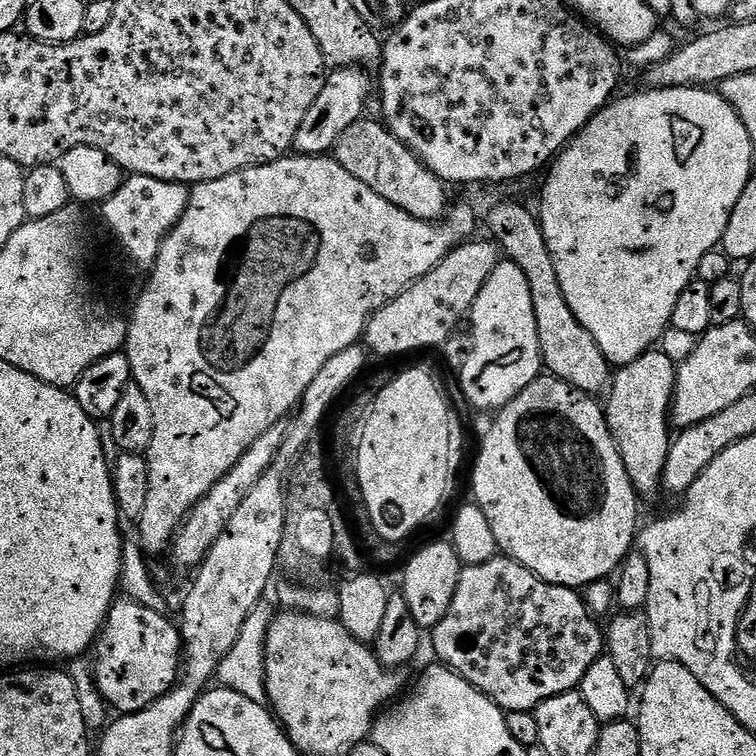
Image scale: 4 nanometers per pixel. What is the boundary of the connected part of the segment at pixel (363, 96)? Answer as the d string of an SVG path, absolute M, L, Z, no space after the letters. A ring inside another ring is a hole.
M359 66L350 68L333 68L324 77L324 85L318 98L314 98L314 106L306 110L306 118L302 118L302 126L298 126L295 151L301 156L323 156L331 153L336 147L338 138L354 126L365 115L364 107L368 104L369 73Z

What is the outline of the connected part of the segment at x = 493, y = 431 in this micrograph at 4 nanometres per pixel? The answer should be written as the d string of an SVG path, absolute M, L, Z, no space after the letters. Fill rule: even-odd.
M541 374L534 382L530 382L530 386L526 386L526 390L522 390L522 394L518 394L504 408L499 409L495 416L496 421L489 426L488 433L480 444L480 453L476 456L476 465L472 468L471 499L481 508L487 521L490 522L497 549L511 560L517 560L522 566L526 566L538 578L563 588L584 590L599 580L608 580L619 569L620 563L625 560L629 552L633 551L637 543L636 503L638 503L638 497L630 482L630 474L626 474L626 466L622 462L618 446L608 429L608 418L601 401L595 396L589 396L588 393L570 386L557 376Z

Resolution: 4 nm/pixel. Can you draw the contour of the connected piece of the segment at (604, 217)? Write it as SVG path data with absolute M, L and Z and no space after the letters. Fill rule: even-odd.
M704 86L645 87L643 91L632 92L629 96L617 95L601 108L598 114L594 114L594 118L590 118L590 122L582 131L576 133L560 149L547 169L548 177L544 180L544 189L540 192L540 208L538 207L540 229L546 238L550 258L554 258L554 270L558 270L558 282L562 282L562 294L570 310L574 310L574 318L578 318L578 322L582 322L582 326L590 330L594 342L598 342L604 355L616 366L634 362L645 352L659 345L660 339L664 337L664 331L672 323L678 294L686 290L689 282L697 279L698 262L702 262L702 257L721 247L726 234L726 222L730 222L730 214L734 214L734 206L738 206L742 190L746 190L748 181L754 176L752 172L754 146L750 142L750 134L746 134L746 126L742 126L742 118L738 118L734 106L730 106L730 102L726 102L719 91L709 90Z

